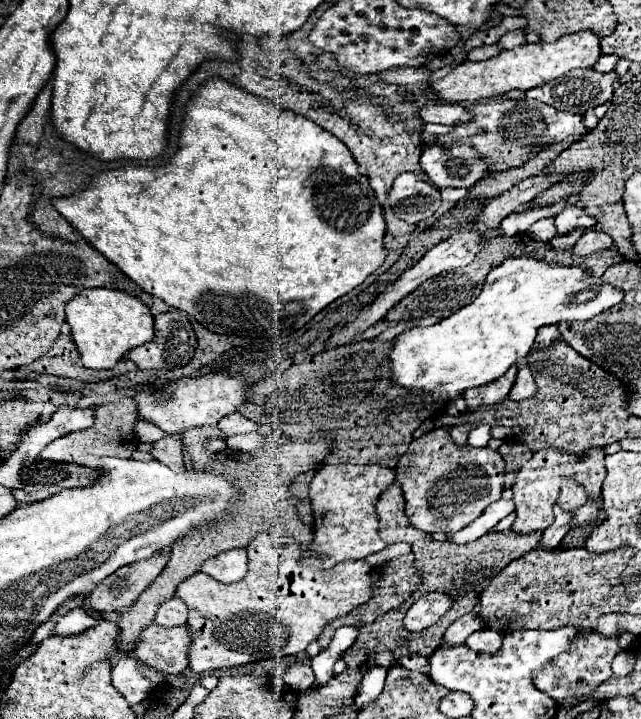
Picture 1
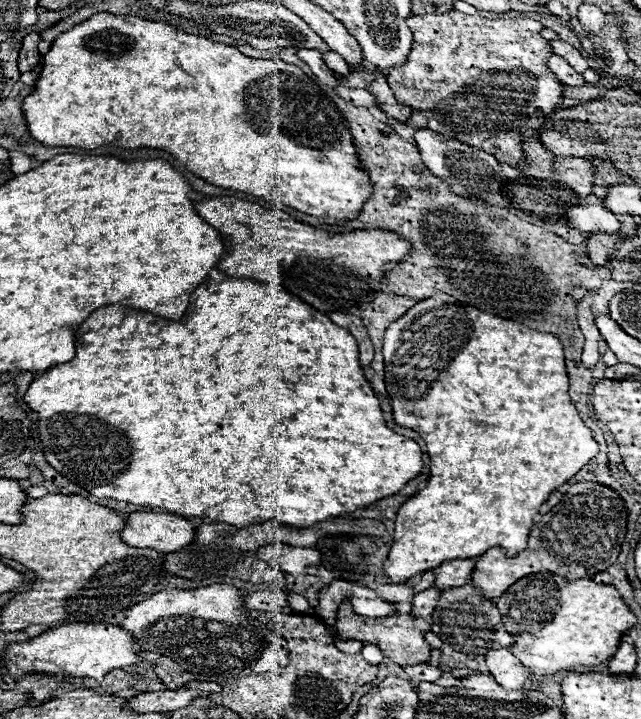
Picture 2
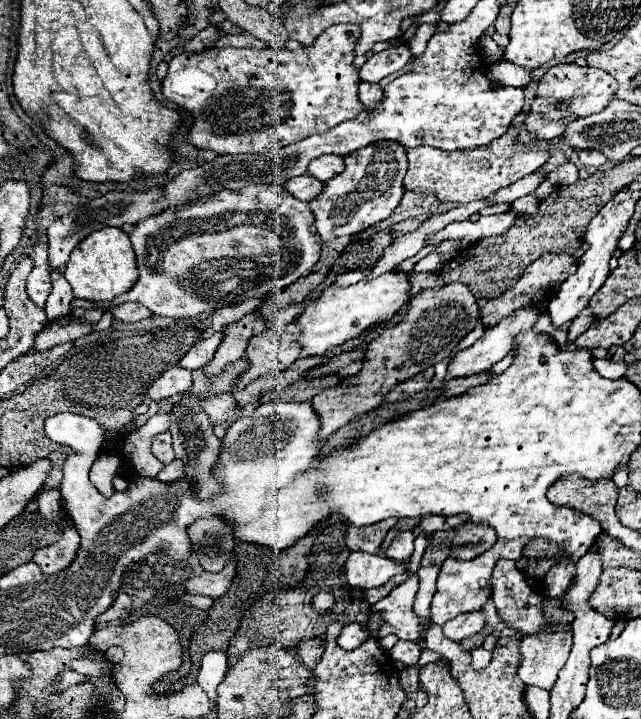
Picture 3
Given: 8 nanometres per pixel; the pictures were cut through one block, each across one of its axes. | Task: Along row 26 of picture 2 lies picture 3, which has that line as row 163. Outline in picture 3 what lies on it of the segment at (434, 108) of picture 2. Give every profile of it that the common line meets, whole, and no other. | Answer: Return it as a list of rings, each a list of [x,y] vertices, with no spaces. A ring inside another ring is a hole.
[[[510,128],[500,140],[474,150],[444,152],[440,148],[428,148],[428,146],[412,148],[408,150],[410,168],[404,178],[404,188],[412,192],[422,192],[422,194],[432,192],[440,202],[466,204],[474,200],[488,200],[494,192],[498,192],[500,188],[512,186],[516,180],[534,172],[538,166],[542,166],[550,158],[548,148],[542,148],[538,144],[518,146],[514,142],[516,136],[518,136],[518,130]]]

